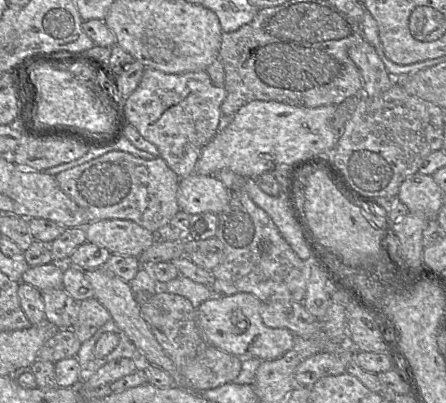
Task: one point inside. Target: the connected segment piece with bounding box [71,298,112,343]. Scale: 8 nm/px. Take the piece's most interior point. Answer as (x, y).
(92, 315)

